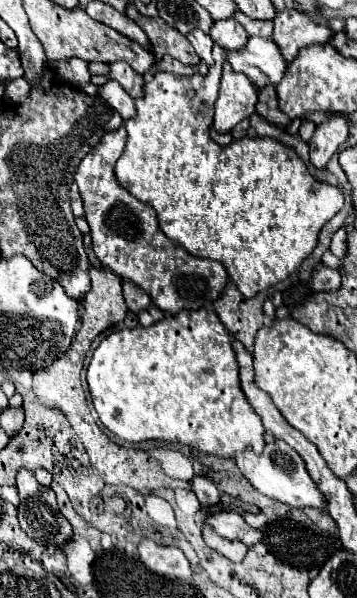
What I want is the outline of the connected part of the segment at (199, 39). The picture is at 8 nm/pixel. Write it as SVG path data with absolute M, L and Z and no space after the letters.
M193 30L187 34L187 40L193 44L195 52L199 54L201 60L207 62L207 66L213 66L213 56L211 56L211 48L213 48L213 40L209 34L201 32L201 30Z

